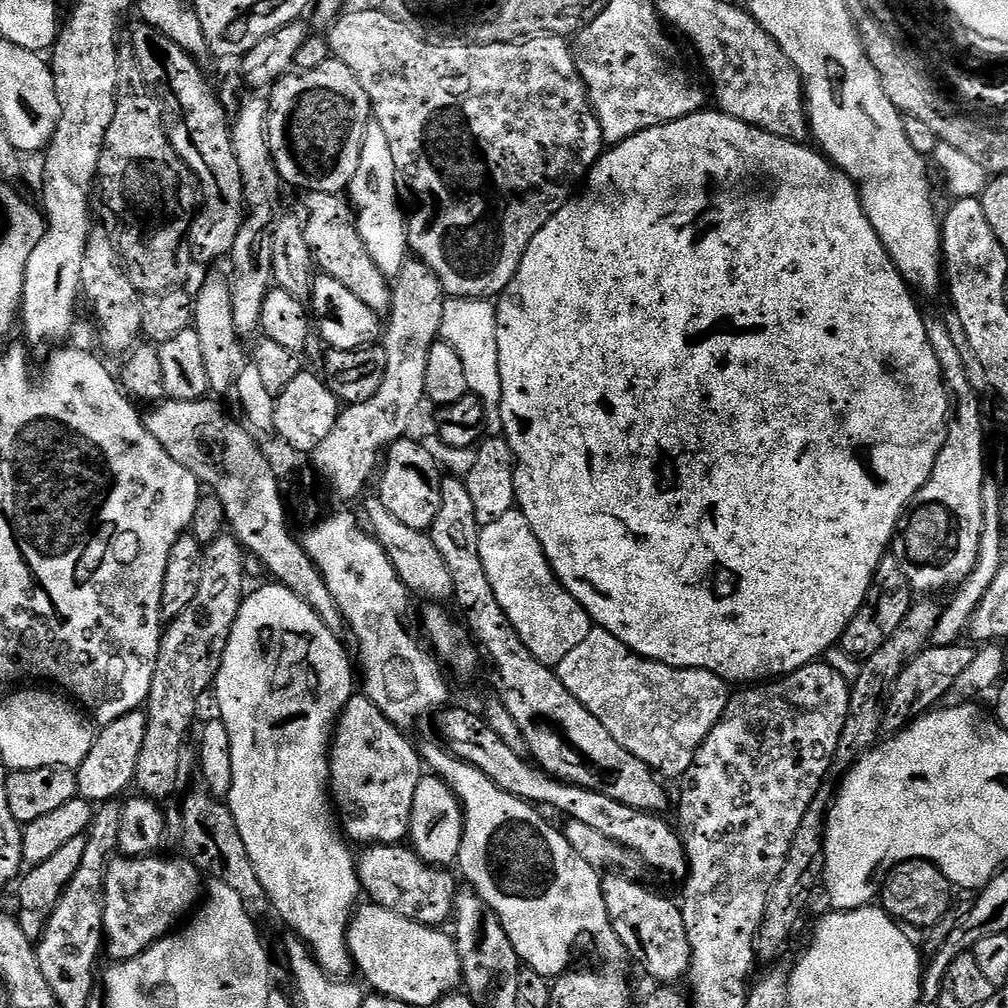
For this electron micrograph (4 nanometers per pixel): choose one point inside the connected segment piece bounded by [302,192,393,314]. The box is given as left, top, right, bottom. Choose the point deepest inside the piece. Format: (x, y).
(332, 233)

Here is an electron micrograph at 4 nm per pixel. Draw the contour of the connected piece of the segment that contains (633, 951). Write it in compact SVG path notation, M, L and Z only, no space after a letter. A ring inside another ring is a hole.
M612 870L609 871L603 877L604 882L604 897L606 898L606 910L608 911L608 917L610 918L610 922L612 923L612 929L614 930L614 934L617 938L620 939L620 945L625 950L625 953L630 957L633 956L634 959L637 960L638 963L644 967L644 972L646 975L649 976L652 980L657 980L655 983L660 986L676 986L679 985L681 982L680 979L685 979L688 976L688 967L692 965L692 951L690 950L690 938L688 937L688 927L686 926L686 922L684 921L684 909L681 907L679 903L676 904L672 900L667 900L664 896L659 896L656 892L651 892L648 888L643 888L642 885L639 884L636 880L631 880L631 875L625 874L623 871L620 870Z

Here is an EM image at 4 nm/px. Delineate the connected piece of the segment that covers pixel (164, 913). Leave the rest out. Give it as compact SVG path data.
M149 854L121 855L113 859L104 873L104 939L107 955L109 952L116 962L132 960L151 944L157 944L201 903L205 888L205 877L187 858L167 860L164 854Z

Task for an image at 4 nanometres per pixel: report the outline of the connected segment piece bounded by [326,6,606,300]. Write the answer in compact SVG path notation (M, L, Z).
M367 6L361 8L361 12L345 11L336 17L335 23L326 33L328 50L335 59L354 70L354 78L362 82L362 90L366 90L372 103L372 120L385 131L390 155L394 157L397 167L399 187L410 209L406 219L411 255L434 272L449 297L461 296L475 300L499 297L514 278L534 234L538 234L538 230L546 226L552 215L562 210L562 206L572 199L577 191L576 183L579 180L581 183L587 177L588 171L596 165L606 148L602 126L598 126L598 118L588 97L588 88L578 74L573 49L565 37L549 35L533 36L519 43L500 45L460 46L447 42L427 44L407 28L409 25L405 21L396 20L388 13L376 12Z

